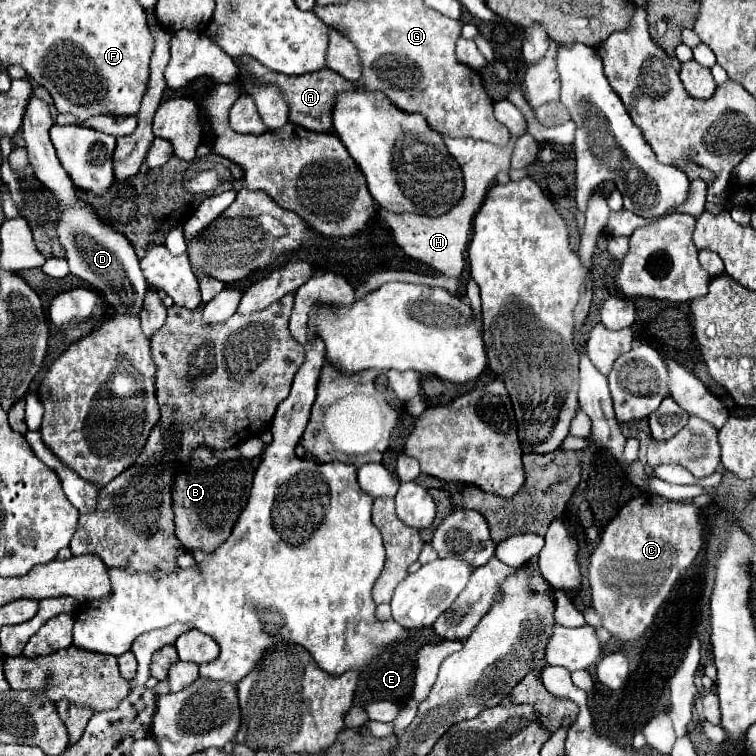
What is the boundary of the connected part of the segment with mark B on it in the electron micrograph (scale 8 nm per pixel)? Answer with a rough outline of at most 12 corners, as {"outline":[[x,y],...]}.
{"outline":[[197,448],[175,478],[175,534],[215,552],[253,484],[237,448]]}

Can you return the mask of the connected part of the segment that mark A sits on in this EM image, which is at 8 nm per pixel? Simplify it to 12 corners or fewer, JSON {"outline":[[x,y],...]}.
{"outline":[[251,56],[241,68],[279,84],[289,120],[311,132],[333,132],[339,92],[355,88],[329,68],[287,76]]}

